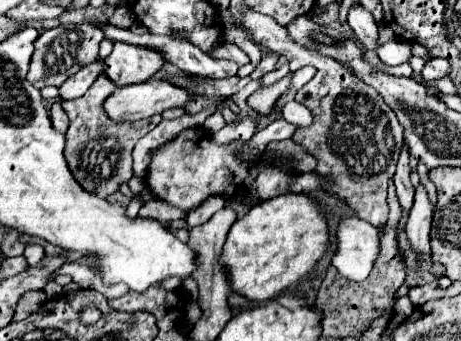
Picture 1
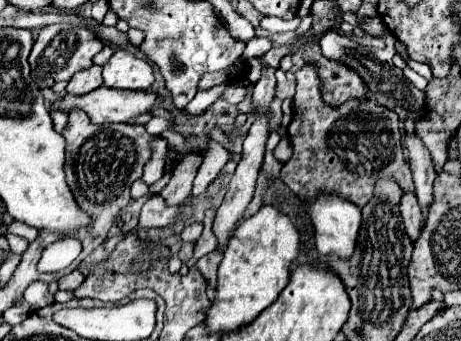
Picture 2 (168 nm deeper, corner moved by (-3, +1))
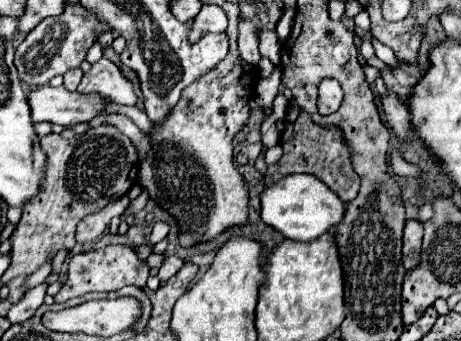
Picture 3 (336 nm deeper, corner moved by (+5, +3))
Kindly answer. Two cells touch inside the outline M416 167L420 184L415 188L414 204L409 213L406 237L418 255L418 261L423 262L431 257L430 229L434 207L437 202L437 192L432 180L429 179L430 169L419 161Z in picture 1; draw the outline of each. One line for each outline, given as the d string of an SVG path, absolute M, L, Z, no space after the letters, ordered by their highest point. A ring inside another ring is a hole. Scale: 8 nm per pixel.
M419 161L418 163L416 170L418 172L419 179L421 180L420 183L424 188L426 188L429 200L435 206L437 202L437 192L432 180L429 179L430 169L424 164L424 162Z
M418 184L415 188L414 204L409 213L407 227L405 228L406 237L418 255L418 261L423 262L431 257L430 248L430 229L434 205L429 200L426 188Z

